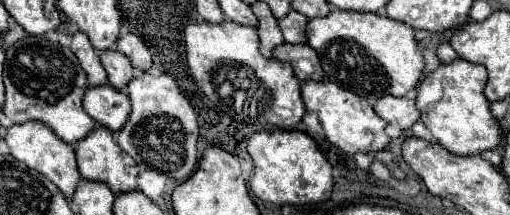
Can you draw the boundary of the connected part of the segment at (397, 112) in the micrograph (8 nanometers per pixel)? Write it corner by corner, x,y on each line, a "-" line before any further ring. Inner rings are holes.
385,95
385,97
377,99
373,109
387,123
395,123
401,129
409,129
415,121
419,121
419,109
415,107
415,101
407,99
407,97

